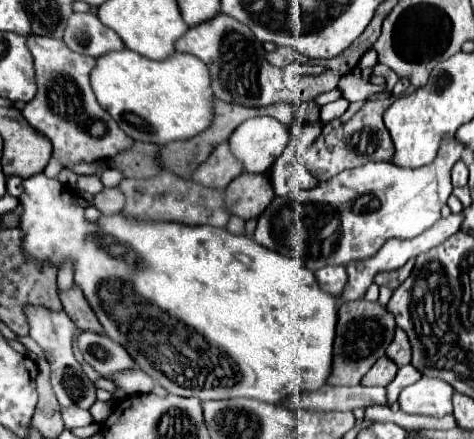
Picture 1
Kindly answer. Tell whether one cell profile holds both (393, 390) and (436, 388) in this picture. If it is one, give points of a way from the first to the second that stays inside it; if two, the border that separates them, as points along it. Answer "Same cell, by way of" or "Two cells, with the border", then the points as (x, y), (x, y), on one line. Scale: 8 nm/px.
Two cells, with the border (398, 400), (400, 393), (406, 387), (409, 387), (410, 385), (417, 383), (423, 376)

